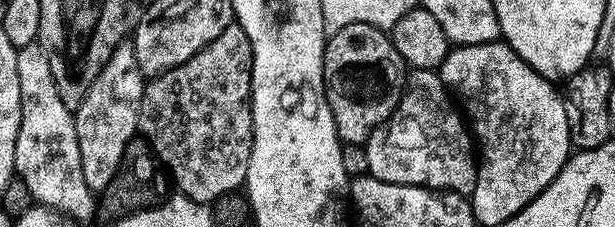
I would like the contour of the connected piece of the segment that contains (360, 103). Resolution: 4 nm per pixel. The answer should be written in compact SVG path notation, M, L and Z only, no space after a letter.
M346 24L346 28L335 31L325 41L324 44L324 99L330 104L330 112L334 116L334 124L336 125L336 135L340 137L341 143L344 144L364 144L367 143L368 137L374 133L382 123L396 110L396 105L400 103L400 98L404 95L404 87L410 73L409 67L406 65L403 56L396 51L391 37L385 31L379 30L376 26L370 24Z

